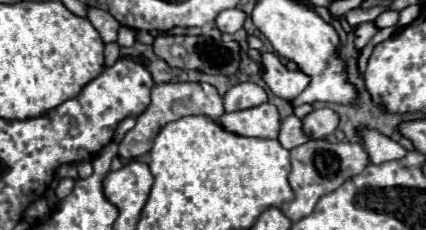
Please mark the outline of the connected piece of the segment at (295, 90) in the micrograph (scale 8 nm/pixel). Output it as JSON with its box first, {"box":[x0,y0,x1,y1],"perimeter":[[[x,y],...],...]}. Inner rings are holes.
{"box":[261,53,309,101],"perimeter":[[[261,53],[261,73],[269,89],[287,101],[303,93],[309,85],[309,75],[291,73],[275,53]]]}

